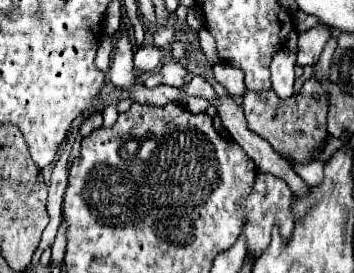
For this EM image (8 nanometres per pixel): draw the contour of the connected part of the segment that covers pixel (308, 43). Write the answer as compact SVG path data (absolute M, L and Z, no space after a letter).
M323 24L301 32L299 34L299 52L297 52L297 66L315 66L331 30Z

